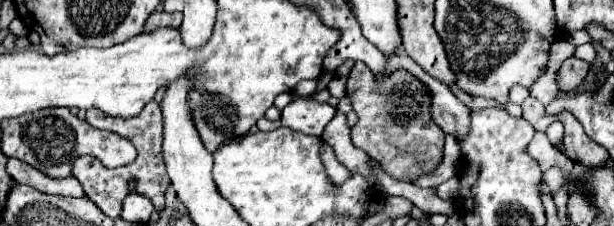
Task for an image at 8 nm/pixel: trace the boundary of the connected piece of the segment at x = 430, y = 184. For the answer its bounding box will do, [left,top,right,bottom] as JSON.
[415,134,461,188]

